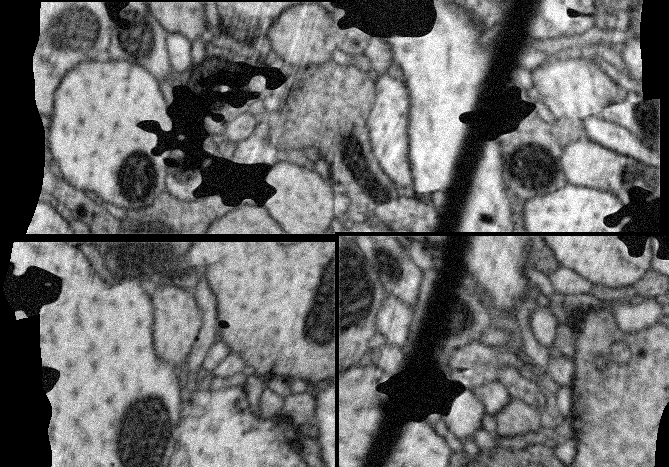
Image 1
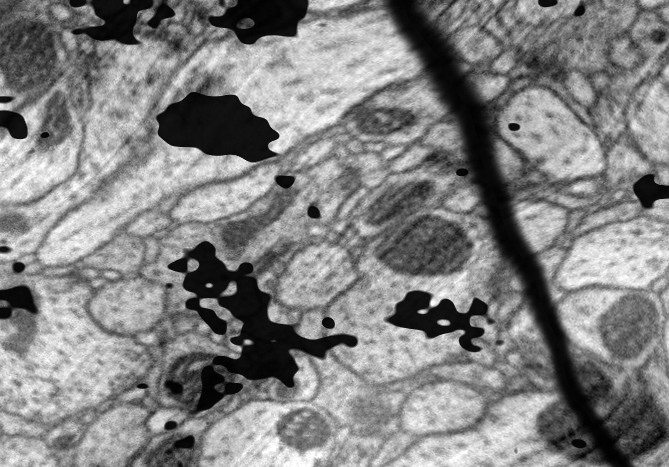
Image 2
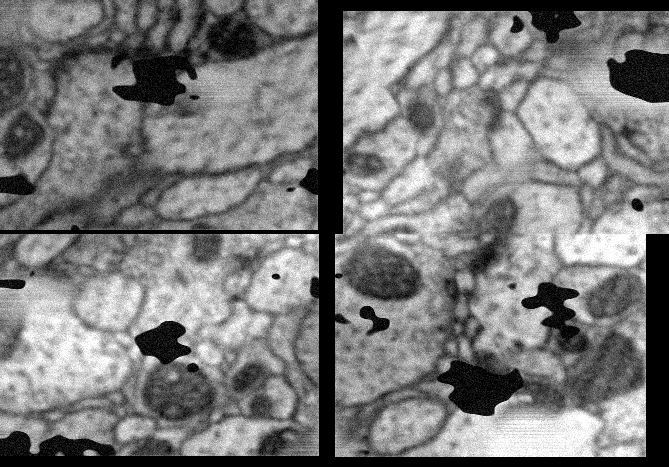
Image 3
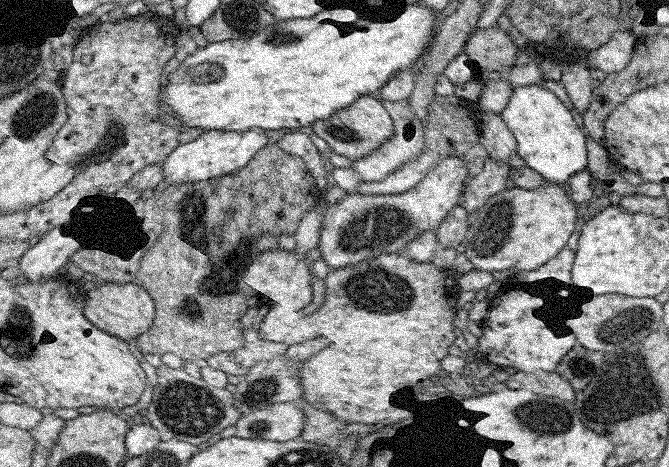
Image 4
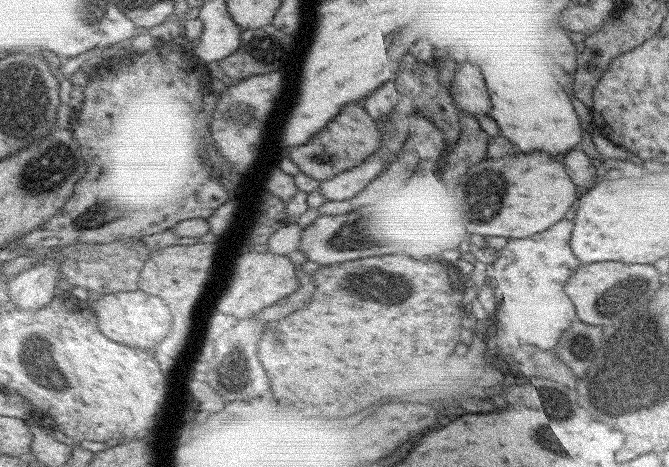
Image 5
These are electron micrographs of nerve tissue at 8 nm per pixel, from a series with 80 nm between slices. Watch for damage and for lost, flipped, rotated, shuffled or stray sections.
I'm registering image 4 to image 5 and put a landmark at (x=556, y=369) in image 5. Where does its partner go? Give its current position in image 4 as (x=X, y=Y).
(x=554, y=385)

